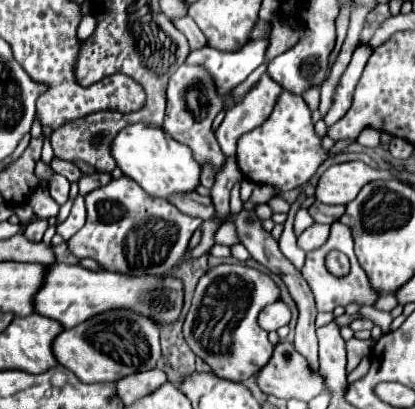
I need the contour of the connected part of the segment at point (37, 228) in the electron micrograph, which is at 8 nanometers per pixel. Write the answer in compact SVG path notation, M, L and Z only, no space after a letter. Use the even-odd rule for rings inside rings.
M36 218L36 220L32 220L32 222L26 226L24 236L26 236L28 240L32 240L32 242L40 242L42 236L44 236L44 232L46 232L46 228L48 228L48 222Z

